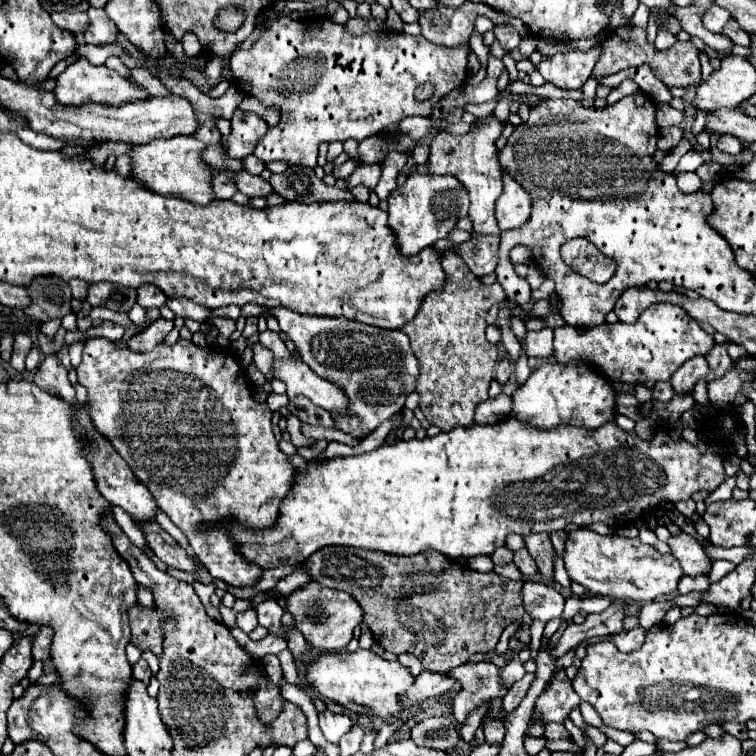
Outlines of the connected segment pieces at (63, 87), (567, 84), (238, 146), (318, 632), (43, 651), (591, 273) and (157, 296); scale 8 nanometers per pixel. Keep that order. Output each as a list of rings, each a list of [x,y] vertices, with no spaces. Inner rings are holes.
[[[75,61],[71,63],[57,79],[55,79],[55,99],[63,105],[85,105],[85,103],[101,103],[101,105],[125,105],[137,99],[149,97],[145,89],[133,87],[127,79],[123,79],[119,73],[107,69],[105,65],[91,65],[89,61]]]
[[[599,43],[585,53],[569,51],[545,57],[537,65],[537,71],[543,75],[547,83],[553,83],[555,87],[581,89],[583,83],[589,79],[597,59],[599,59]]]
[[[235,109],[231,117],[231,131],[229,135],[221,135],[219,145],[225,149],[225,153],[233,159],[247,157],[253,153],[257,141],[267,131],[265,121],[257,113],[247,113],[241,109]]]
[[[317,581],[293,591],[287,597],[285,607],[295,617],[295,625],[307,639],[309,647],[319,649],[323,653],[333,653],[333,651],[345,649],[345,645],[353,637],[353,629],[363,619],[363,611],[351,595],[337,591],[337,589],[327,589],[327,587],[319,585]]]
[[[49,625],[41,627],[39,633],[33,639],[33,659],[39,661],[47,661],[51,657],[51,637],[53,637],[53,629]]]
[[[581,237],[567,241],[561,247],[561,257],[573,271],[595,283],[605,283],[615,273],[615,263]]]
[[[141,285],[137,289],[137,303],[143,307],[143,309],[149,309],[149,307],[161,307],[165,303],[167,295],[157,289],[155,285]]]

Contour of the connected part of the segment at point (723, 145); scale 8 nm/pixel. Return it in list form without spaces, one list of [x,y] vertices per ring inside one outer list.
[[[721,135],[719,141],[717,141],[717,147],[725,153],[731,153],[731,155],[737,155],[741,149],[743,149],[743,143],[737,139],[737,137],[731,137],[731,135]]]

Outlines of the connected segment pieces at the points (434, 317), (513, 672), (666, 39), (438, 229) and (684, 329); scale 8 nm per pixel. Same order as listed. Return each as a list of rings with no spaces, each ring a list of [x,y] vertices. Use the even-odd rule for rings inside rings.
[[[455,249],[441,253],[441,267],[445,271],[443,289],[431,291],[417,315],[403,325],[401,331],[407,333],[411,349],[421,363],[417,381],[417,393],[421,395],[419,407],[429,425],[451,431],[457,425],[471,425],[475,407],[489,397],[487,391],[495,375],[499,353],[497,347],[485,339],[485,317],[493,305],[505,299],[505,293],[499,283],[481,283]]]
[[[514,651],[513,661],[501,669],[501,679],[503,679],[503,683],[505,683],[507,687],[511,687],[515,681],[519,681],[519,679],[525,675],[523,663],[519,661],[519,652],[520,651]]]
[[[661,25],[659,27],[659,33],[657,33],[657,39],[655,39],[655,47],[657,49],[667,49],[675,43],[675,35],[669,31],[667,25]]]
[[[411,173],[409,183],[397,187],[387,203],[389,203],[389,227],[395,235],[397,247],[401,255],[415,255],[421,249],[433,245],[437,239],[445,239],[447,233],[455,227],[457,219],[467,215],[469,199],[463,185],[451,175],[421,175]]]
[[[671,303],[649,305],[633,325],[603,323],[593,329],[577,329],[571,325],[555,327],[555,359],[559,363],[589,363],[609,381],[647,383],[669,381],[681,363],[695,355],[707,355],[715,345],[683,307]]]

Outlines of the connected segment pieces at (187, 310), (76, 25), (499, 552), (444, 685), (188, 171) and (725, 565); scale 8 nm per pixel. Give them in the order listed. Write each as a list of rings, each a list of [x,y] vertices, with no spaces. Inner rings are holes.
[[[171,297],[167,299],[165,303],[177,317],[189,317],[189,319],[195,319],[195,321],[209,321],[209,309],[203,307],[203,305],[197,305],[193,303],[191,299],[187,297]]]
[[[51,13],[55,25],[71,31],[71,33],[83,33],[89,25],[87,13]]]
[[[499,547],[499,549],[495,549],[495,553],[491,555],[491,559],[493,559],[497,565],[511,563],[513,560],[513,551],[511,551],[509,547]]]
[[[423,671],[415,685],[407,691],[405,695],[405,707],[417,707],[421,701],[429,699],[429,697],[441,697],[447,695],[455,689],[455,679],[449,677],[447,673],[431,673],[431,671]]]
[[[175,135],[169,139],[155,139],[147,145],[133,145],[131,151],[127,153],[131,159],[131,177],[153,193],[179,197],[195,205],[207,205],[215,197],[211,191],[209,169],[207,165],[203,165],[201,157],[203,147],[205,143],[197,141],[193,135]]]
[[[727,560],[714,561],[712,565],[711,573],[708,575],[710,583],[720,581],[727,573],[734,570],[736,565],[733,562]]]

